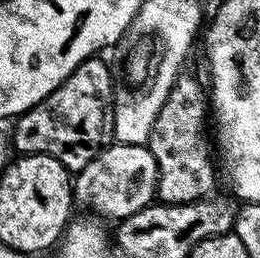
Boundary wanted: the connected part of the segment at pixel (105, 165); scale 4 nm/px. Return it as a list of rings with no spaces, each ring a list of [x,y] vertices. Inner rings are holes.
[[[112,141],[74,176],[73,199],[78,206],[80,203],[83,207],[92,207],[96,216],[118,221],[148,206],[156,198],[158,181],[157,161],[150,147]]]

